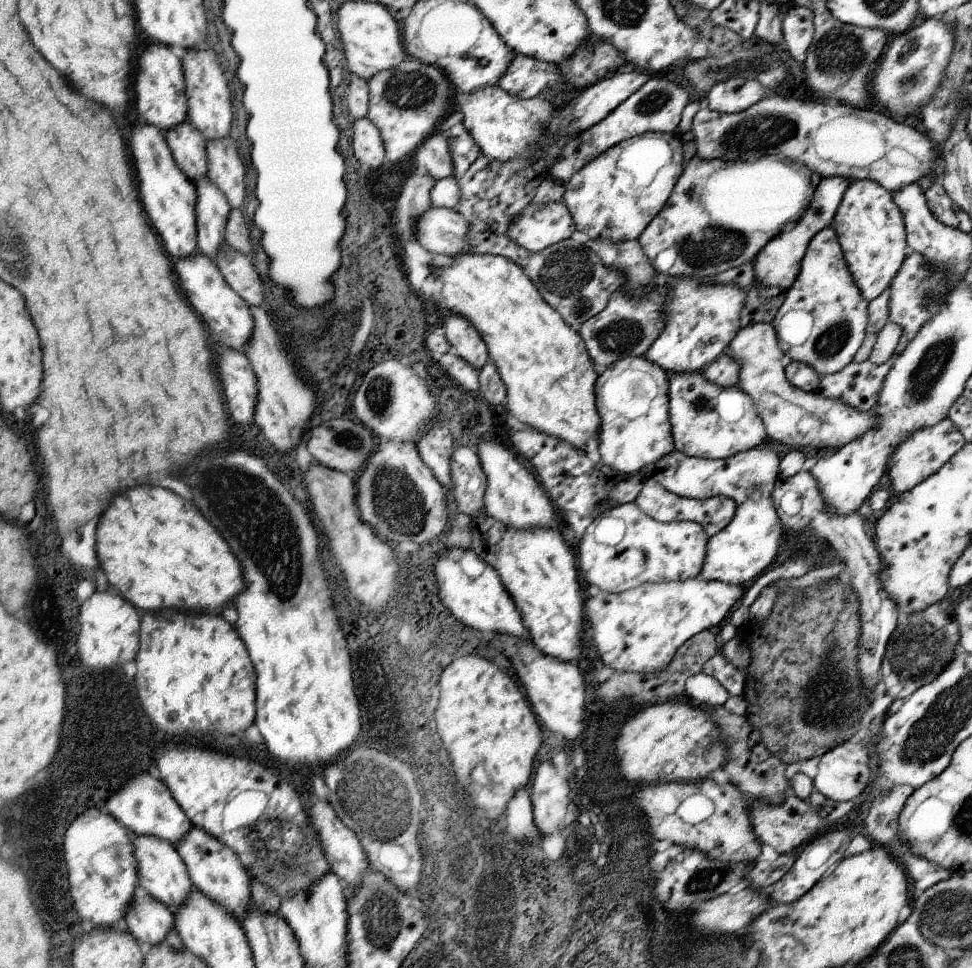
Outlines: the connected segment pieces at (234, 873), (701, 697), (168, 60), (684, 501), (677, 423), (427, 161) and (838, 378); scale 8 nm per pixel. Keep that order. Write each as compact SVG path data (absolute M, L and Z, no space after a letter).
M191 826L191 830L175 844L175 850L183 858L183 864L187 868L189 880L195 890L207 894L217 904L225 906L237 920L243 920L249 914L251 908L251 880L247 876L245 866L241 864L237 852L233 848L227 848L221 840L211 836L209 832Z
M701 672L685 680L685 694L687 698L707 706L723 706L727 698L731 698L729 692L719 684L719 680Z
M151 42L137 58L137 80L135 90L135 110L137 118L157 126L161 132L169 132L177 124L187 120L187 96L185 96L185 76L181 54L169 46Z
M647 482L643 486L643 490L637 494L637 498L633 500L645 514L649 514L653 520L667 524L667 522L697 522L701 524L701 528L707 532L707 536L715 536L717 532L721 532L733 518L735 514L735 502L725 498L725 496L715 496L709 500L691 500L691 498L681 498L677 494L667 492L663 486L659 484L651 484Z
M703 370L699 374L673 374L669 376L669 426L673 434L673 446L675 450L691 456L691 458L707 458L707 460L725 460L731 456L737 456L739 452L753 450L767 438L765 424L761 416L757 416L753 402L721 402L719 406L713 406L713 402L695 402L695 400L717 400L719 394L725 394L723 398L737 398L739 388L721 388L709 382L703 376Z
M449 116L441 124L441 132L433 132L419 148L415 154L417 166L423 166L429 176L433 178L449 178L453 174L453 160L449 152L449 142L447 142L447 132L453 128L457 118Z
M911 252L905 256L905 260L901 262L897 274L893 276L891 284L889 284L889 324L897 324L901 328L901 336L899 336L899 342L897 342L897 348L895 348L895 354L893 358L889 358L885 364L881 366L875 366L871 364L869 360L857 364L857 362L851 362L849 366L845 366L841 372L835 372L835 374L829 374L829 376L823 376L819 378L819 386L817 386L817 392L823 394L825 398L833 398L833 400L843 400L845 404L853 406L855 410L859 412L867 412L871 410L877 400L879 400L879 392L883 388L883 380L887 376L887 372L891 370L895 358L907 348L907 344L917 336L917 332L921 330L921 326L945 304L945 298L947 298L947 292L949 292L949 282L947 282L947 272L943 272L943 280L941 282L927 282L935 272L939 272L935 268L935 264L931 264L923 254L919 252Z

